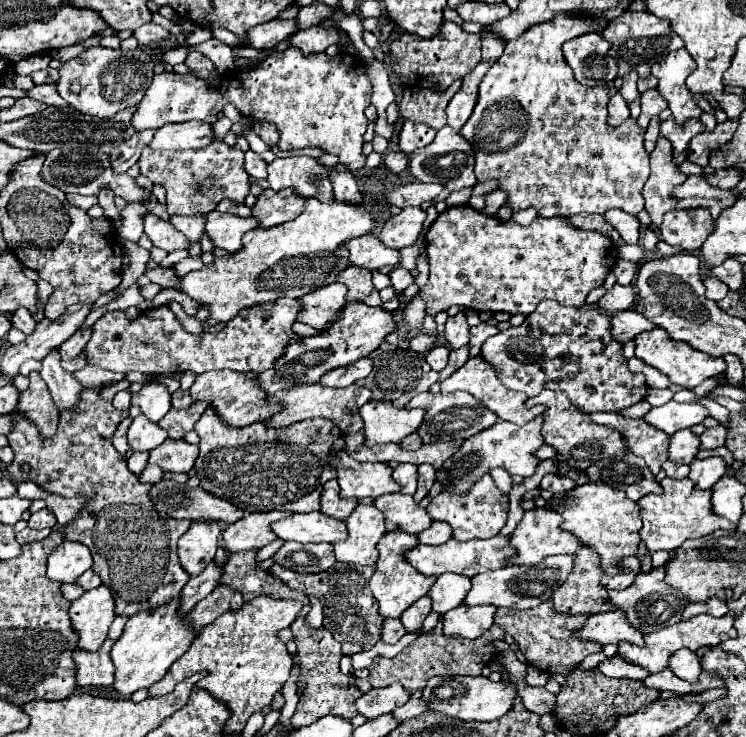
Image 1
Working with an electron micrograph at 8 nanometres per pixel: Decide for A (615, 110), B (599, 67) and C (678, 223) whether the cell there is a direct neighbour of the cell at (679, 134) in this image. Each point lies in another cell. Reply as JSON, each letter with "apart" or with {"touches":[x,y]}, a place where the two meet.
{"A":"apart","B":"apart","C":"apart"}

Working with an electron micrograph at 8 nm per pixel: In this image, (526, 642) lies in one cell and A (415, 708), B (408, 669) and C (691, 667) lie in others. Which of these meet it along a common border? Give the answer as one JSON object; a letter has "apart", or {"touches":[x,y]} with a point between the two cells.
{"A":"apart","B":{"touches":[500,626]},"C":"apart"}

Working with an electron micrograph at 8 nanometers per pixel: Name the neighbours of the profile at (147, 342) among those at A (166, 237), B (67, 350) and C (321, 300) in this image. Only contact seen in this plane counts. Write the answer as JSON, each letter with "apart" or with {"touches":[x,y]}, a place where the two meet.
{"A":"apart","B":{"touches":[89,340]},"C":{"touches":[301,310]}}

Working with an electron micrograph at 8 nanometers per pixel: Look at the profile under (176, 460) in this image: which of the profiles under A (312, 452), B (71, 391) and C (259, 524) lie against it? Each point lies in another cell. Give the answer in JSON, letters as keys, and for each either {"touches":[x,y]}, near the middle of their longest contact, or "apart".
{"A":{"touches":[197,456]},"B":"apart","C":"apart"}

